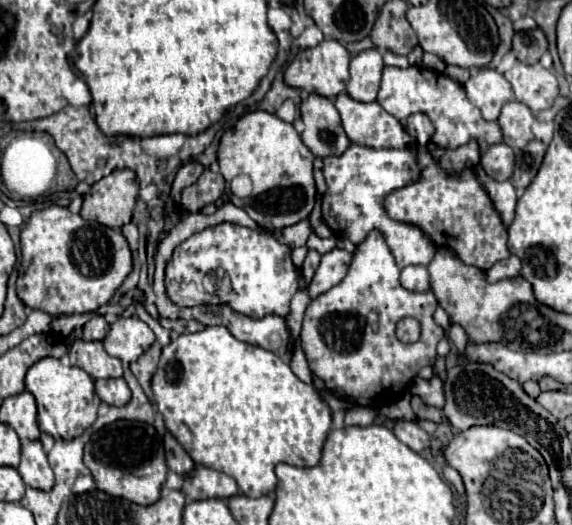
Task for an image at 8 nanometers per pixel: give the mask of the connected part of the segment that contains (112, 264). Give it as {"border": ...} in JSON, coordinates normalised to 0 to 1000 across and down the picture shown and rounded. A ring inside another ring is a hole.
{"border":[[[108,392],[56,404],[35,442],[38,503],[31,518],[31,568],[87,602],[147,598],[189,579],[203,549],[231,514],[231,484],[210,438],[154,423]]]}

